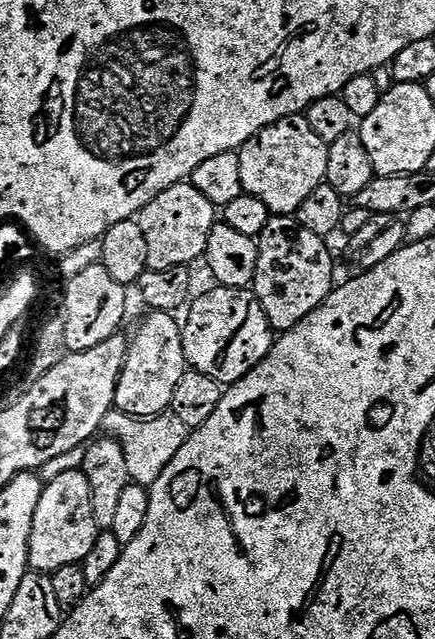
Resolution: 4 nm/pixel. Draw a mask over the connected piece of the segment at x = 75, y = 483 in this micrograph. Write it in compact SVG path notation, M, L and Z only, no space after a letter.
M83 470L58 474L58 478L45 483L34 514L28 547L29 569L51 574L62 570L62 566L81 565L94 548L97 535L94 506L90 502L90 482L86 482L86 474Z

